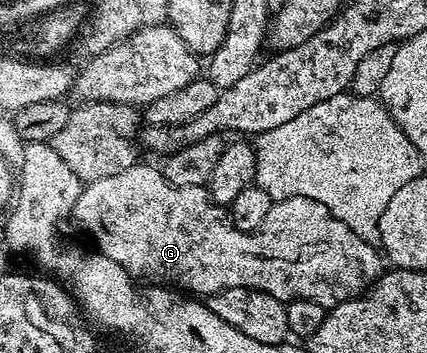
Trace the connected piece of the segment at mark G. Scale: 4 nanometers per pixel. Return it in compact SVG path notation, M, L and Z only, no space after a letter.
M145 162L133 164L120 174L112 174L112 178L100 178L86 184L72 216L94 239L98 247L95 249L131 276L154 286L187 288L182 290L202 298L209 298L229 288L251 288L264 290L264 294L272 294L272 298L283 302L307 300L329 310L340 302L363 295L384 271L384 260L379 249L371 241L357 236L347 224L340 222L340 218L331 214L328 206L316 202L314 198L289 196L287 200L277 201L258 229L241 232L230 224L229 211L223 205L214 203L205 187L177 188L168 182L168 178L164 178L161 167L154 165L153 168Z

